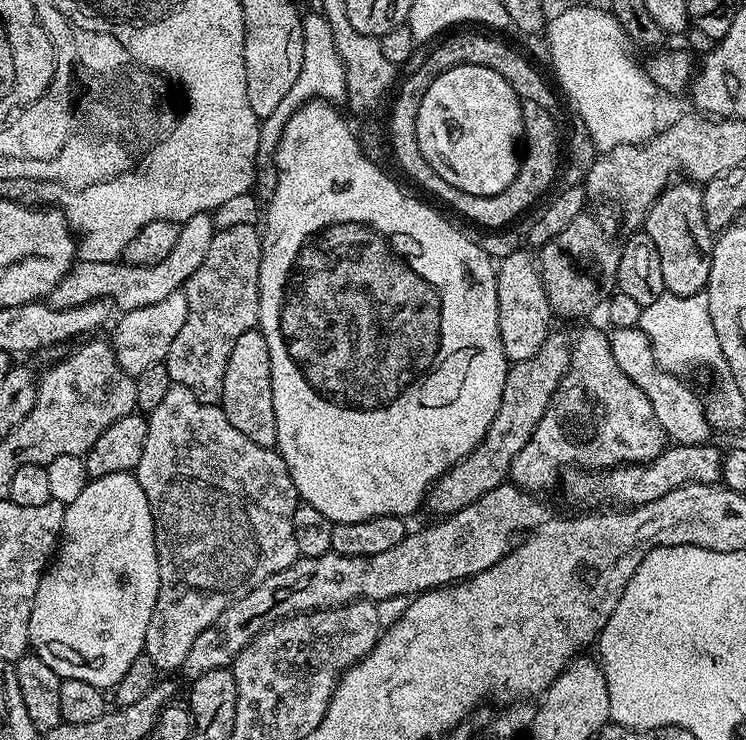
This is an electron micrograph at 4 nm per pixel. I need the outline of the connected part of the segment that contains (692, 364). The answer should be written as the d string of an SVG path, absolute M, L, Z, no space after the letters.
M707 291L689 296L672 296L664 292L658 302L641 308L639 328L650 338L654 358L667 372L683 377L684 372L695 368L720 368L724 362L722 346L718 346L718 334L714 334L714 322L710 322L710 302Z

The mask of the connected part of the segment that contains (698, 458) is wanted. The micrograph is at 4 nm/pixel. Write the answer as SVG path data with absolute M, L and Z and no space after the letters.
M712 442L698 446L672 444L665 447L658 458L644 464L620 464L617 468L603 470L571 467L562 476L564 496L572 504L596 504L599 500L609 500L612 506L635 506L654 502L654 498L662 498L662 494L670 494L670 490L687 484L719 484L724 452L714 445Z

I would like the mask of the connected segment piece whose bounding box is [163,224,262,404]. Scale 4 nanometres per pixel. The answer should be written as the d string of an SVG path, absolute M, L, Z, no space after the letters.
M232 224L229 228L221 227L210 242L210 250L206 250L206 258L202 258L202 266L190 274L182 291L186 294L188 309L186 322L182 330L178 330L178 338L170 342L168 356L164 365L173 384L182 386L198 398L203 404L219 404L222 398L222 382L226 374L226 362L230 362L230 350L234 350L234 342L242 338L242 334L253 331L260 322L260 291L258 290L258 270L262 266L262 232L252 224Z

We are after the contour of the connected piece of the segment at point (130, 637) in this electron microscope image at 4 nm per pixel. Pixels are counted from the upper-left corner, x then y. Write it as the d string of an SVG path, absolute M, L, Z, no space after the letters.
M132 472L106 474L89 479L86 490L82 490L82 494L78 494L78 498L74 498L74 502L66 505L60 534L54 559L44 569L44 577L40 579L38 594L34 594L32 599L28 643L34 655L42 658L42 662L46 662L46 666L50 666L50 670L54 670L63 679L90 682L95 688L101 690L115 689L122 674L126 674L126 670L130 670L130 662L134 662L134 658L141 656L144 651L146 626L150 626L150 614L154 614L154 602L158 602L160 579L158 578L156 535L154 534L154 518L150 510L150 502L146 498L146 490L142 490L142 486Z

